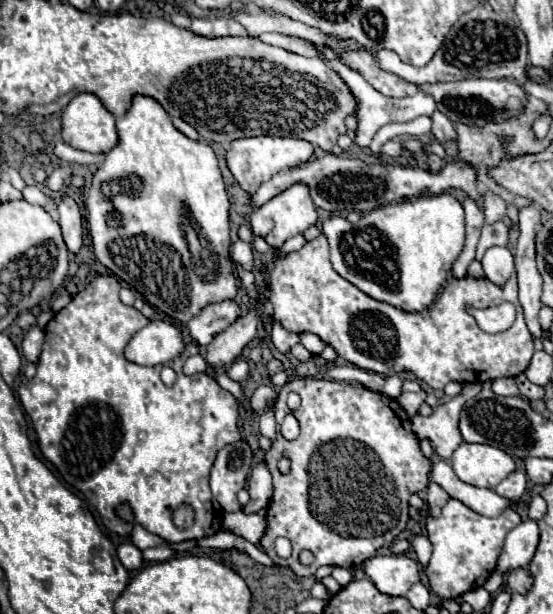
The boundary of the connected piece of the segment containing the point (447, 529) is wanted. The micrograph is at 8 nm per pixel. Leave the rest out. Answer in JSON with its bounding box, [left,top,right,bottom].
[427,500,521,598]

